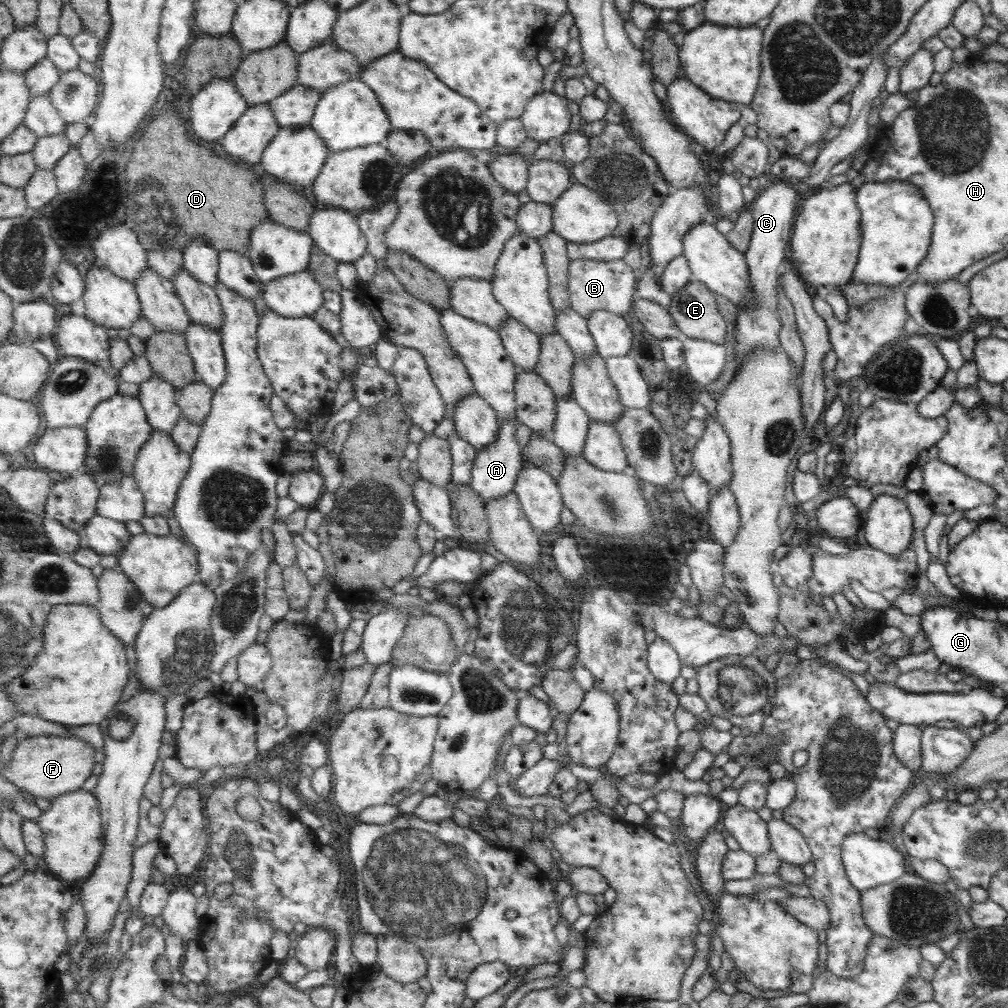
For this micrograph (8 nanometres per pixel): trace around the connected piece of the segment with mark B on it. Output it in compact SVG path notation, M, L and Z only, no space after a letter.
M591 259L572 260L569 267L569 294L571 306L579 314L582 314L588 319L596 310L610 310L617 314L625 314L625 312L635 311L634 302L638 300L637 278L635 278L635 270L625 262L625 260L611 260L611 261L594 261Z

